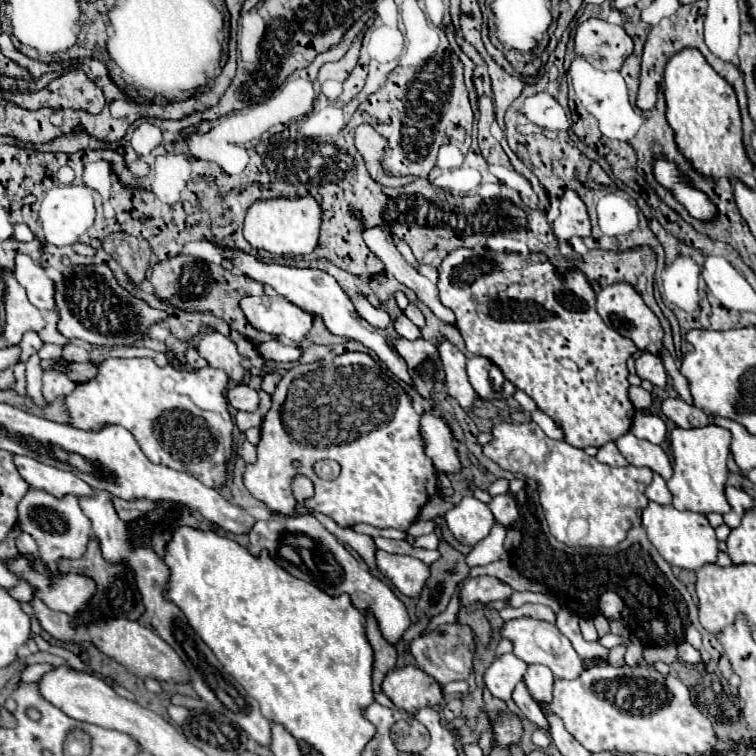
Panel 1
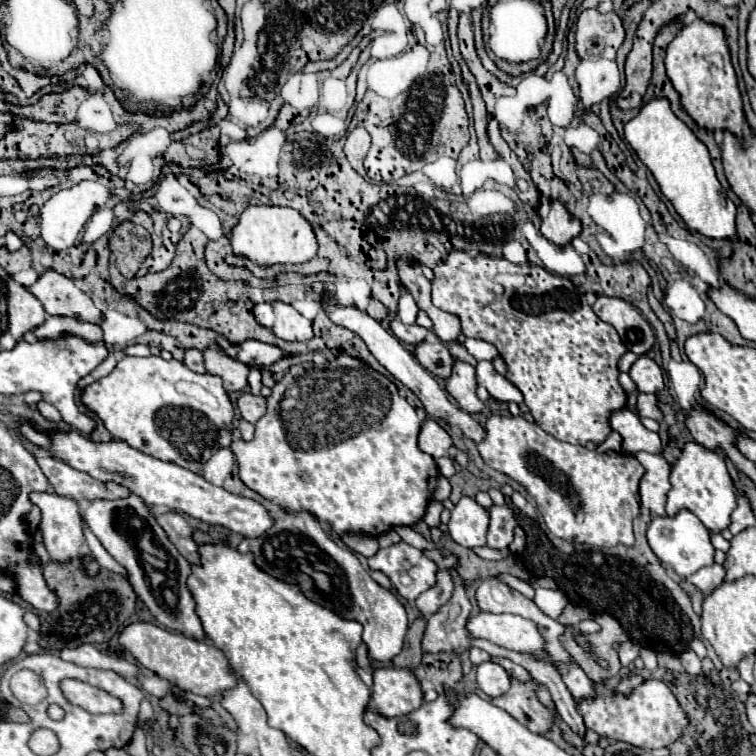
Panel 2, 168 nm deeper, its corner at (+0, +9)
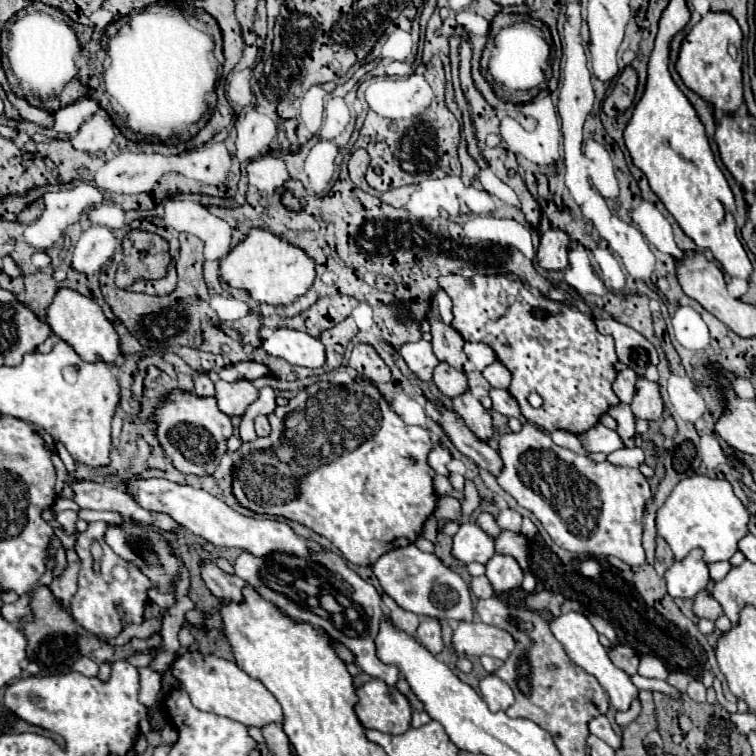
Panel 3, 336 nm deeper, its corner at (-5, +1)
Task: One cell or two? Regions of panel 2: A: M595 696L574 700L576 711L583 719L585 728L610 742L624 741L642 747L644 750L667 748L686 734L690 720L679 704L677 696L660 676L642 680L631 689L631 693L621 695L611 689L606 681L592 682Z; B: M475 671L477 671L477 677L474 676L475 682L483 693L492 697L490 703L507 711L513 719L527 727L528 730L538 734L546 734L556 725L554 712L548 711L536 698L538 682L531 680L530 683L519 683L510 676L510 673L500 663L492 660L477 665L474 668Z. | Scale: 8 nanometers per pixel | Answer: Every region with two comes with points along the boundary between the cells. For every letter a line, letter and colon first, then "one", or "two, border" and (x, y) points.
A: one
B: two, border (511, 677), (509, 679), (511, 682), (510, 687), (492, 698)

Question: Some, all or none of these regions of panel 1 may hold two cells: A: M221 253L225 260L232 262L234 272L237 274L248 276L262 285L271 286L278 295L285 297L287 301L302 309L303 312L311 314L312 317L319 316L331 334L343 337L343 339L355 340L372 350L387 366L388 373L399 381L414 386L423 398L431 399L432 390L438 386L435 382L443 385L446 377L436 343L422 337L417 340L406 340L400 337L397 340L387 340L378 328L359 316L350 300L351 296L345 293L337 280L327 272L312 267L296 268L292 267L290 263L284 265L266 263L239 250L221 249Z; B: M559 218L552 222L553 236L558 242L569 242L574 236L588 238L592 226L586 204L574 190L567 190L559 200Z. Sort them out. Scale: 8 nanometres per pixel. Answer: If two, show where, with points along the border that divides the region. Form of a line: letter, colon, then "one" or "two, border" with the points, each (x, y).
A: two, border (395, 340), (395, 351), (406, 363), (408, 373), (414, 385)
B: one

